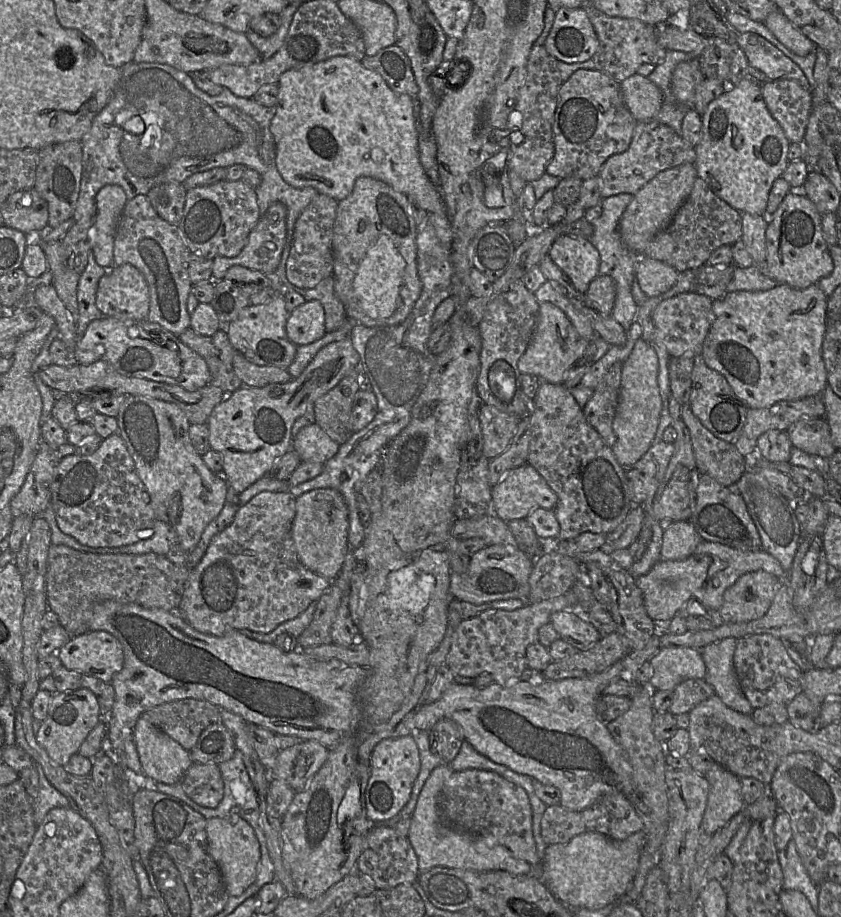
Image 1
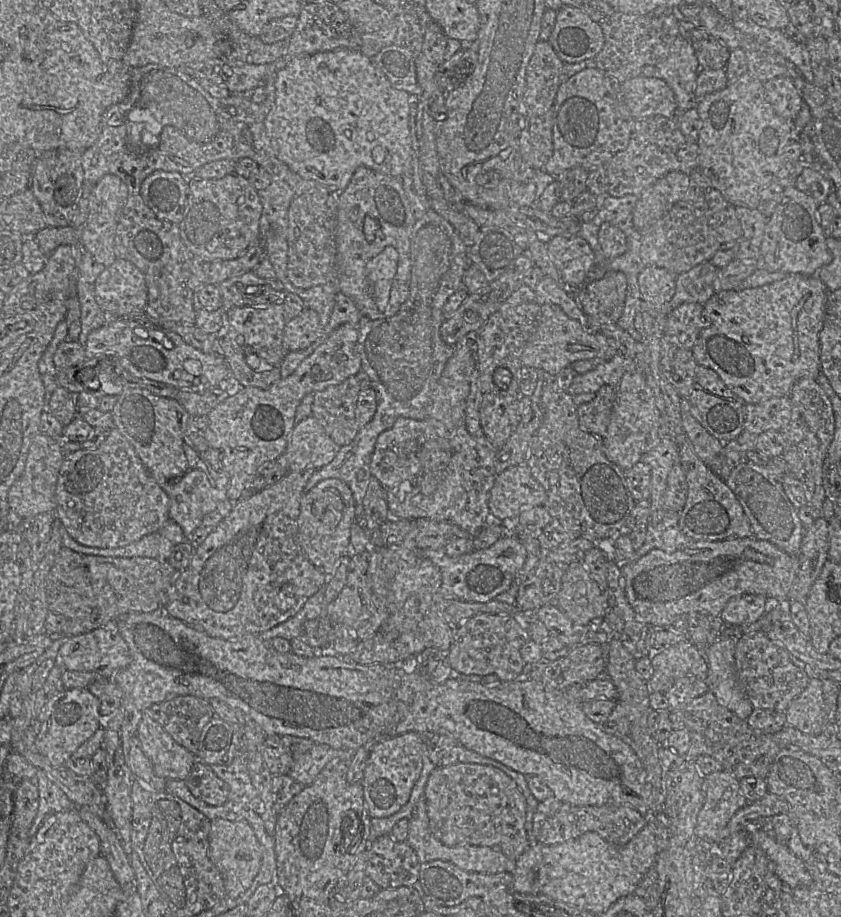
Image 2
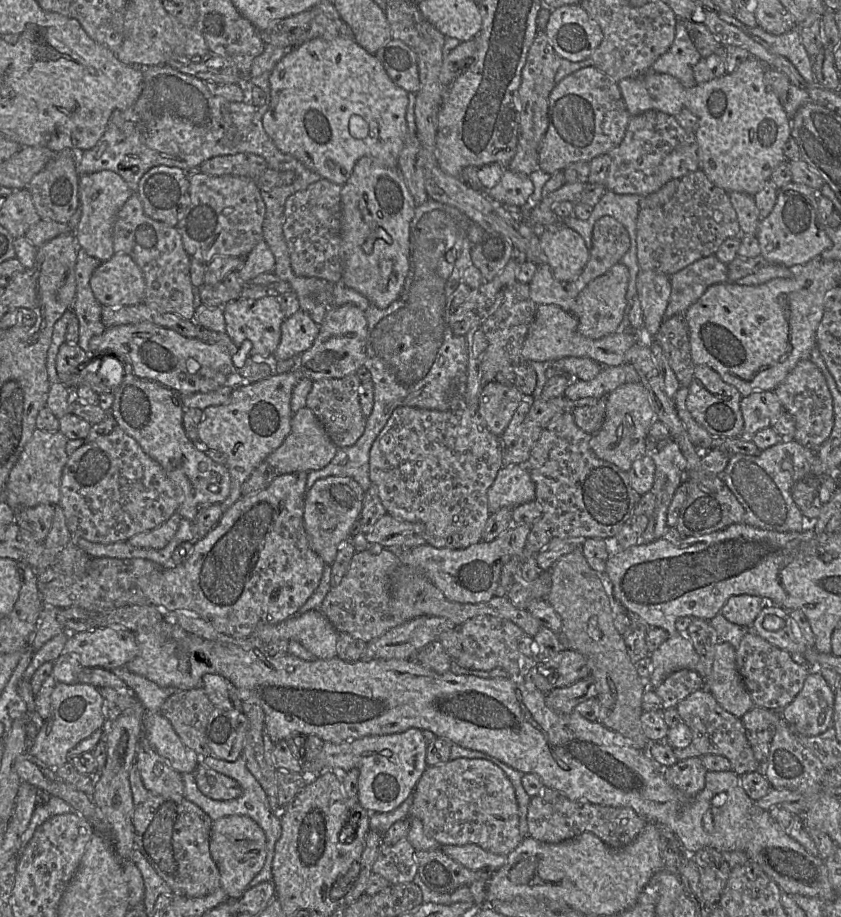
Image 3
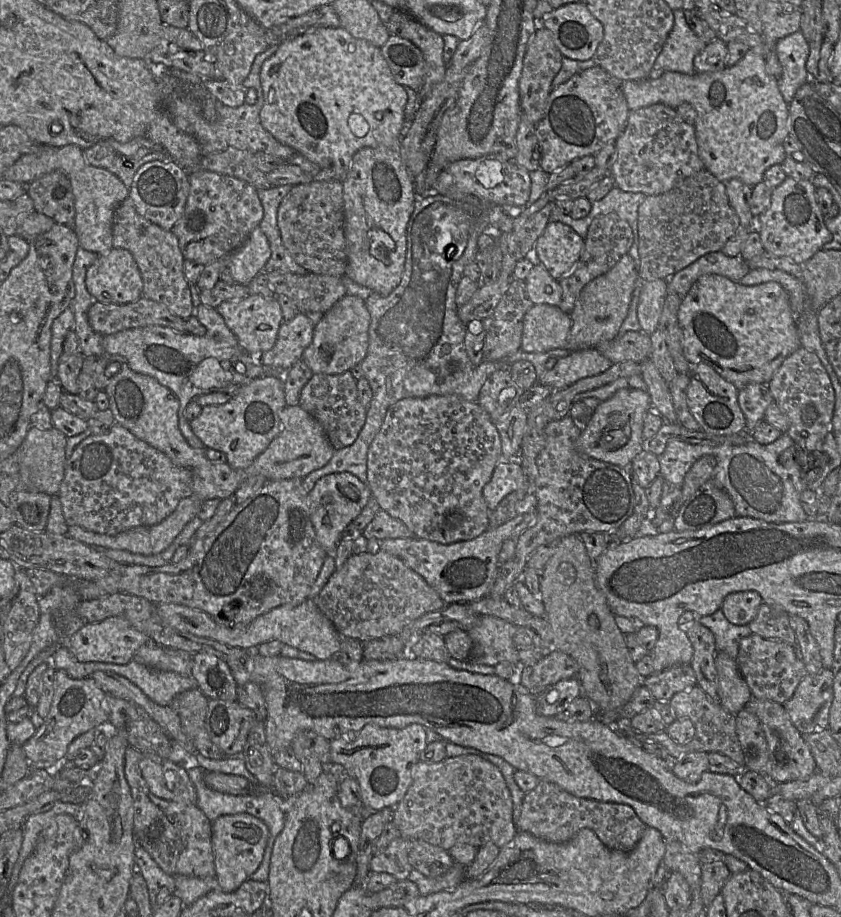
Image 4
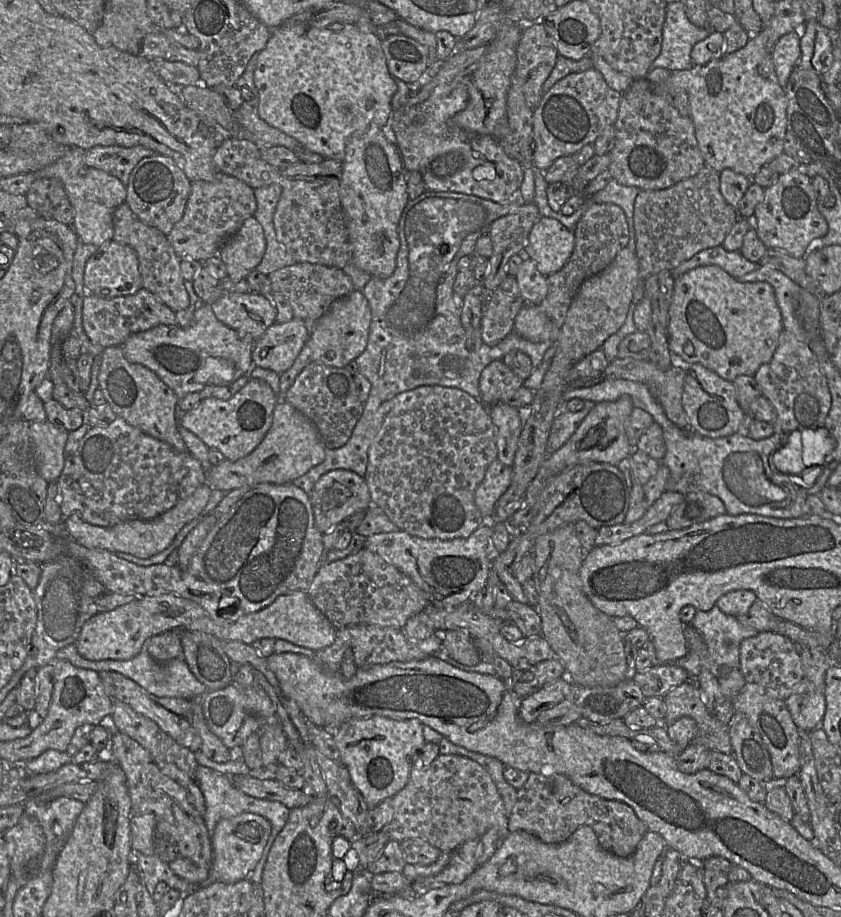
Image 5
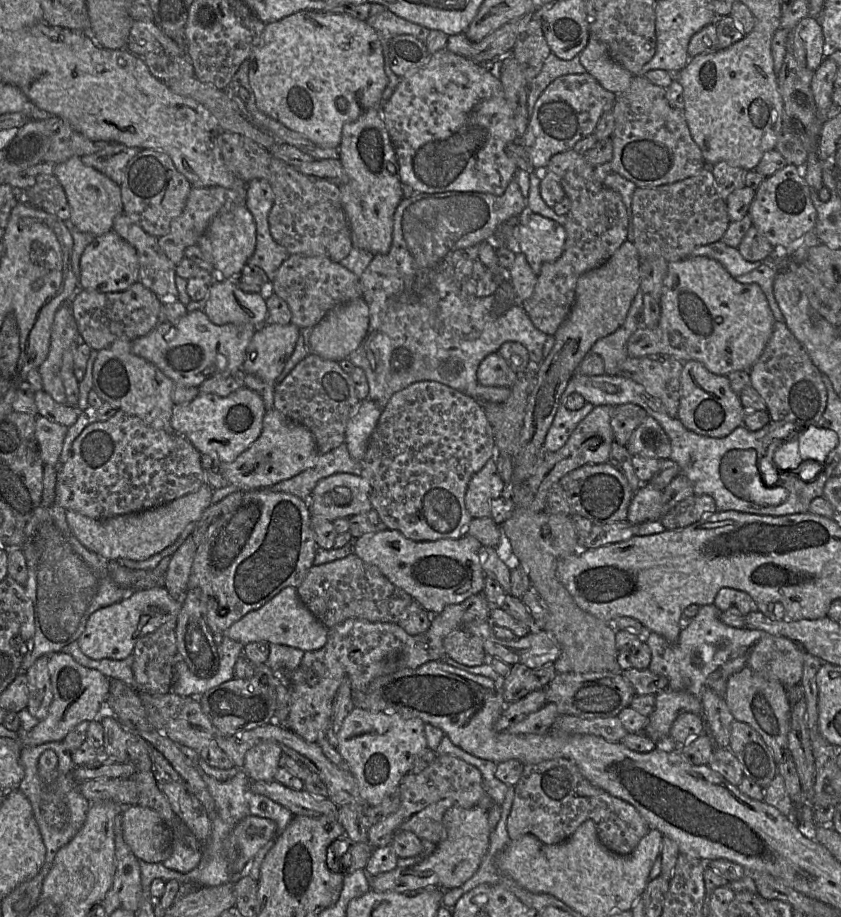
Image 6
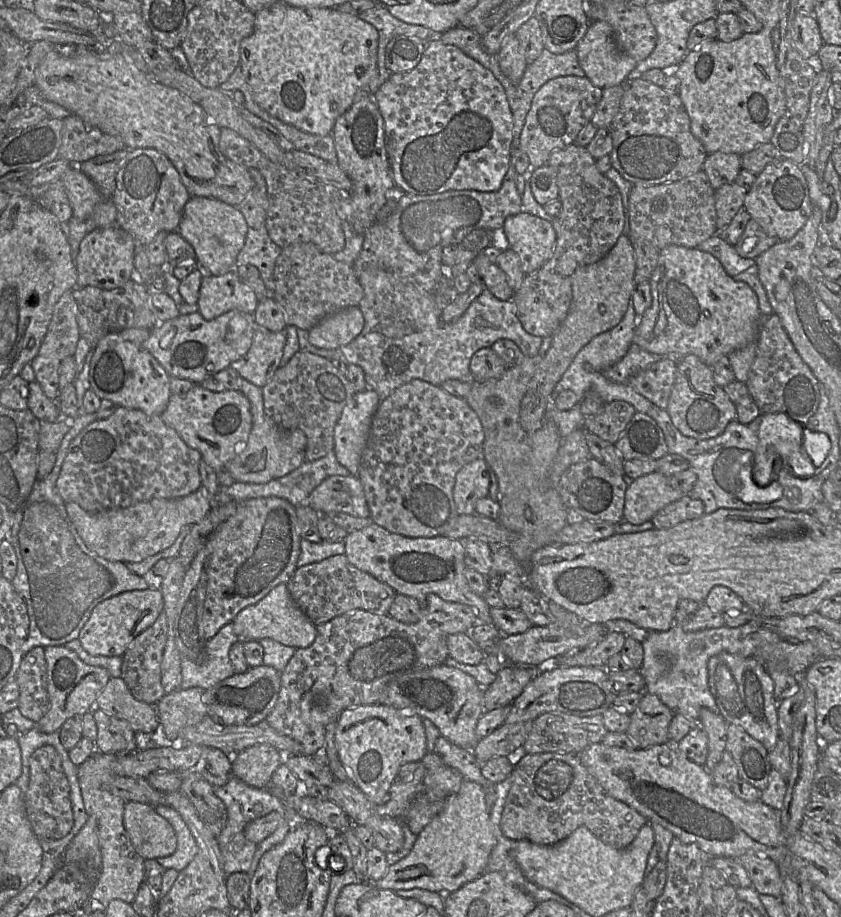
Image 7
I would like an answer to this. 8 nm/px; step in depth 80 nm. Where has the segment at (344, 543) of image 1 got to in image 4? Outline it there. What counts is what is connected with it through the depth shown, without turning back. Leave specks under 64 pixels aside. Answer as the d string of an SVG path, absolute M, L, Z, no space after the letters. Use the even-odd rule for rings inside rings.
M349 472L332 473L317 480L308 493L309 514L317 540L327 554L333 554L342 531L359 515L370 497L368 485Z

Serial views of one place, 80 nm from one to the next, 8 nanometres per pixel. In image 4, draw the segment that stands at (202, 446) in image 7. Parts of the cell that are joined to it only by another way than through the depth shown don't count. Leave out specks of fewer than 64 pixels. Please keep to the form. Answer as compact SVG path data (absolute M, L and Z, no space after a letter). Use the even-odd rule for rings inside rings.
M263 375L248 380L225 404L202 407L199 416L191 420L189 425L206 448L215 449L226 455L231 468L245 469L279 434L280 413L286 406L283 378Z

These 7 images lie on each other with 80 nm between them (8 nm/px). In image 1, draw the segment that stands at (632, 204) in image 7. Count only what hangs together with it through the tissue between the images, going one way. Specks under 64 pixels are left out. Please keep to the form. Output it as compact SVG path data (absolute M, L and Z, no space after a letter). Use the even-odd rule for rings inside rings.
M697 177L690 195L670 225L653 238L644 256L683 272L705 265L716 249L726 245L732 246L741 238L741 213L719 198L703 179Z

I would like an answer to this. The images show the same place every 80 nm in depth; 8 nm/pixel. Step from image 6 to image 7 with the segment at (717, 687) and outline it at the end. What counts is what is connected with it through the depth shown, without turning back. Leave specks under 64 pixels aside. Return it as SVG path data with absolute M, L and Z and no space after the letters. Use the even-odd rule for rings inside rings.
M749 623L737 627L723 625L694 632L685 632L680 626L673 625L667 631L650 631L648 637L642 642L643 662L638 671L645 680L645 692L659 697L674 715L681 713L699 721L702 708L720 713L708 686L709 659L722 651L743 657L758 658L758 649L772 648L780 639L776 632ZM658 653L673 655L674 666L671 669L665 669L664 665L657 660Z

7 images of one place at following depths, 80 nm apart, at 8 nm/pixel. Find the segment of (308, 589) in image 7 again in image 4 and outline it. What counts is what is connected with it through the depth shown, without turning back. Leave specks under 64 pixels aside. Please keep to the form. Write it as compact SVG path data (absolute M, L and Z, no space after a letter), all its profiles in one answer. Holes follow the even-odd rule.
M369 541L368 550L350 555L313 601L341 637L360 641L396 635L422 615L447 606L422 576L407 567L401 559L378 547L369 547Z

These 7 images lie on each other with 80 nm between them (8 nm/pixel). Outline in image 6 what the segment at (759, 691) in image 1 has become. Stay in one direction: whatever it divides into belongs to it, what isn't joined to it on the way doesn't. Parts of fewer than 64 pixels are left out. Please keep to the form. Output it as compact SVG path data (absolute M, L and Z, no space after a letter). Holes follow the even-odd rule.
M766 633L751 648L746 666L766 679L778 680L786 690L789 690L802 679L805 653L793 640Z

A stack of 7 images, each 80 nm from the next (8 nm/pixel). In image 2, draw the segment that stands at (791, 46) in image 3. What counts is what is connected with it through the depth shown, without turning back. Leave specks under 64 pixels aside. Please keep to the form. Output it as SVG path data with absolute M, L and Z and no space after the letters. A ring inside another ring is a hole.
M733 19L732 24L741 32L748 34L760 43L774 49L791 61L809 83L814 84L810 54L805 45L805 37L793 29L768 29L753 21Z

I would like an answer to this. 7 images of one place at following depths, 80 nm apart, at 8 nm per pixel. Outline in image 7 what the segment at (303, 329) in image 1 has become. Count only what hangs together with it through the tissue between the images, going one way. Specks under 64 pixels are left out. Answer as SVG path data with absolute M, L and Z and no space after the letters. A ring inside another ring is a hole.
M258 327L248 352L231 363L230 368L243 379L262 388L280 367L285 343L286 330L272 332Z

